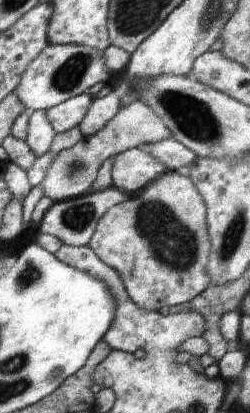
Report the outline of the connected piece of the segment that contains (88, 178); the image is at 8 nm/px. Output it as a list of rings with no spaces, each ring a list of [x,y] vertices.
[[[134,100],[128,106],[119,108],[114,117],[96,134],[84,136],[75,146],[62,150],[52,158],[52,164],[48,166],[46,176],[40,182],[42,194],[54,203],[89,194],[106,158],[116,157],[132,148],[144,149],[146,144],[154,144],[171,137],[170,130],[164,126],[162,120],[142,100]]]

